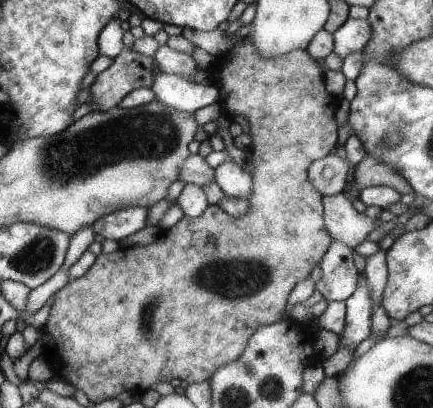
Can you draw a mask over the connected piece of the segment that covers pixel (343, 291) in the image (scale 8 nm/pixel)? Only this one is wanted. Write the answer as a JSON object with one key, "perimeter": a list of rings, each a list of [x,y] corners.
{"perimeter":[[[332,241],[327,253],[323,256],[321,262],[322,278],[317,282],[316,290],[322,293],[322,296],[328,302],[345,301],[350,298],[358,288],[359,272],[354,265],[354,249],[340,241]]]}

